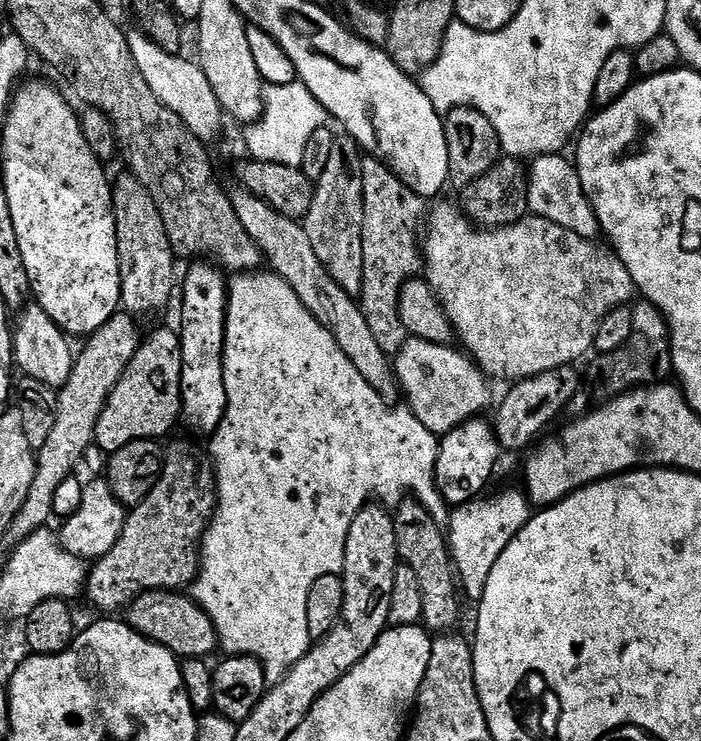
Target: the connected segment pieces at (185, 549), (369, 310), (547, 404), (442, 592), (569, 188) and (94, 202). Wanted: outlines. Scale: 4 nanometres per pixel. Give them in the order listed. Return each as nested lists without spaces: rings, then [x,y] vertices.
[[[176,440],[164,452],[164,469],[160,481],[150,490],[144,501],[135,505],[127,513],[124,529],[118,542],[107,554],[91,565],[86,585],[86,596],[92,599],[96,608],[105,608],[105,613],[112,614],[115,608],[127,609],[128,605],[143,595],[144,592],[161,590],[184,590],[200,575],[200,558],[202,555],[202,533],[212,523],[218,503],[218,495],[213,480],[214,472],[209,461],[196,453],[192,444]]]
[[[364,160],[362,166],[362,194],[364,195],[364,225],[362,226],[362,258],[364,259],[364,285],[359,299],[372,300],[364,308],[364,317],[370,322],[370,330],[378,346],[389,354],[400,351],[400,347],[410,339],[408,331],[400,325],[400,313],[394,307],[399,301],[400,290],[406,281],[413,279],[422,268],[422,248],[416,244],[416,227],[420,224],[421,197],[415,196],[394,173],[380,160]]]
[[[572,366],[555,368],[515,381],[509,387],[512,389],[505,394],[494,419],[496,437],[505,453],[522,451],[575,398],[580,388],[580,376],[574,369]]]
[[[415,499],[405,500],[408,501],[394,512],[396,551],[399,559],[408,564],[418,577],[418,586],[422,590],[423,623],[433,633],[444,634],[455,629],[452,627],[460,620],[461,593],[458,591],[458,576],[454,571],[450,549],[441,525],[436,524],[434,518],[430,518],[430,514]]]
[[[560,154],[537,156],[531,161],[528,172],[528,206],[533,216],[541,216],[584,240],[595,241],[601,235],[600,223],[582,190],[582,182],[571,159],[563,160]]]
[[[32,84],[29,88],[21,87],[19,91],[12,97],[12,102],[8,110],[8,121],[2,125],[2,132],[4,132],[4,184],[2,184],[2,191],[6,194],[6,198],[10,202],[10,218],[14,218],[14,230],[18,234],[18,250],[22,250],[22,262],[26,262],[26,274],[30,274],[30,282],[32,283],[31,295],[34,297],[35,303],[42,306],[42,310],[46,310],[46,314],[50,314],[52,321],[63,330],[69,337],[88,336],[84,338],[92,338],[99,333],[101,328],[105,328],[110,322],[110,318],[121,311],[122,305],[120,302],[120,263],[118,262],[118,238],[116,237],[116,219],[114,218],[114,210],[112,209],[112,184],[110,183],[110,176],[104,173],[105,165],[94,154],[94,150],[90,150],[90,146],[86,142],[86,134],[82,134],[82,126],[80,125],[80,118],[77,109],[72,109],[58,93],[52,88],[47,88],[44,84]]]

